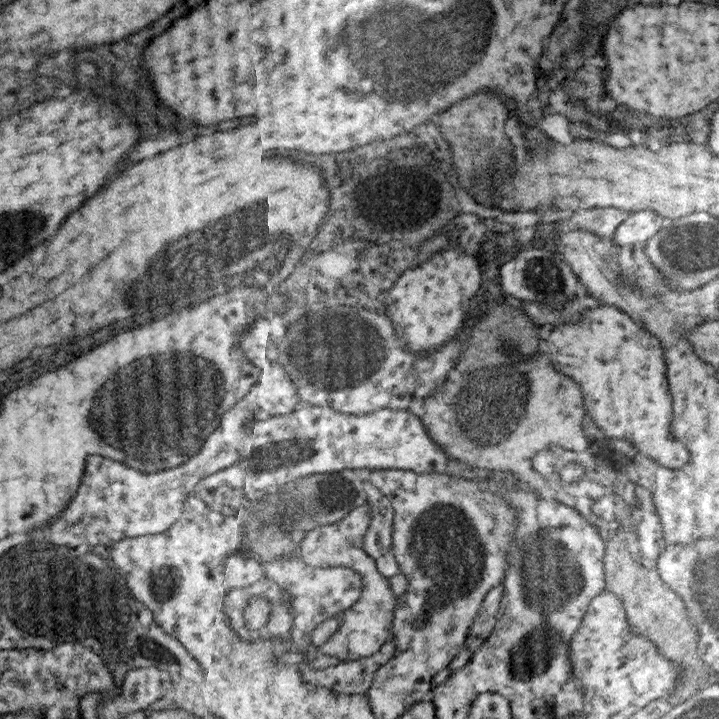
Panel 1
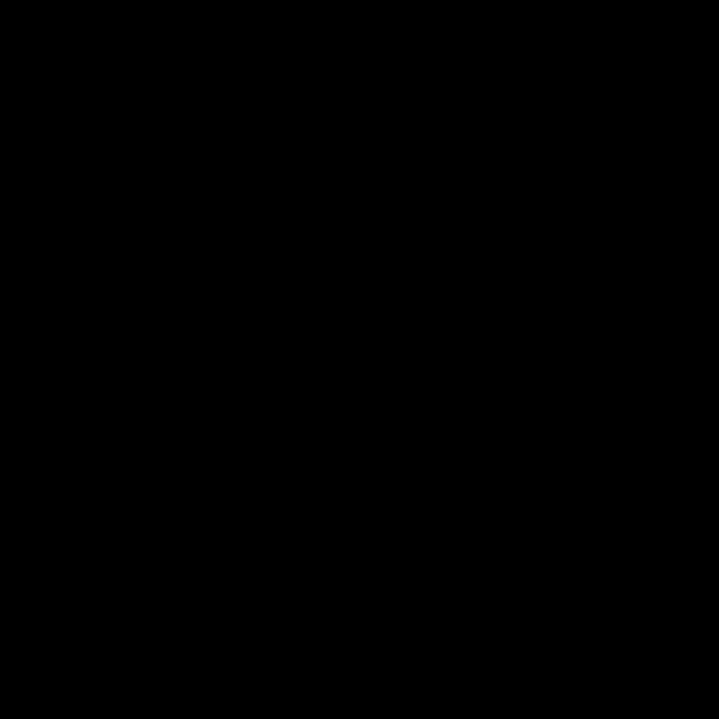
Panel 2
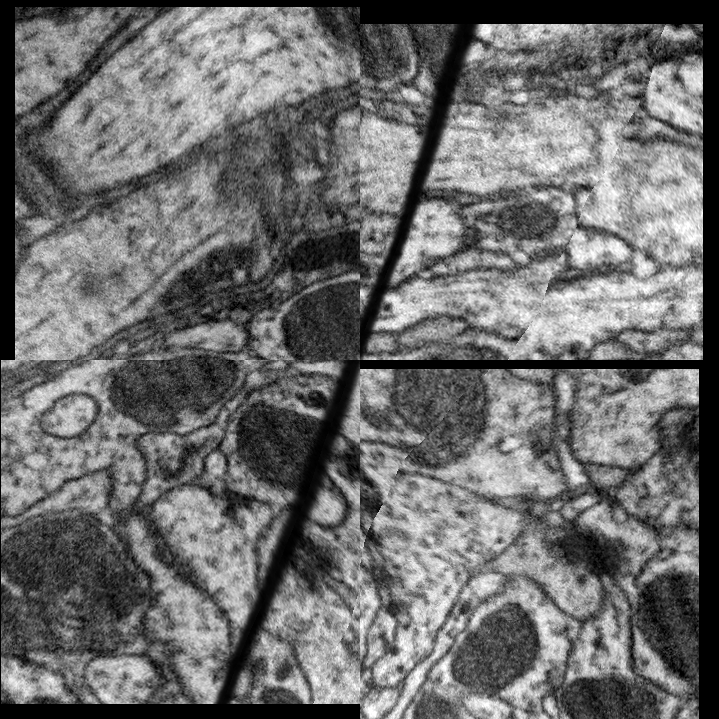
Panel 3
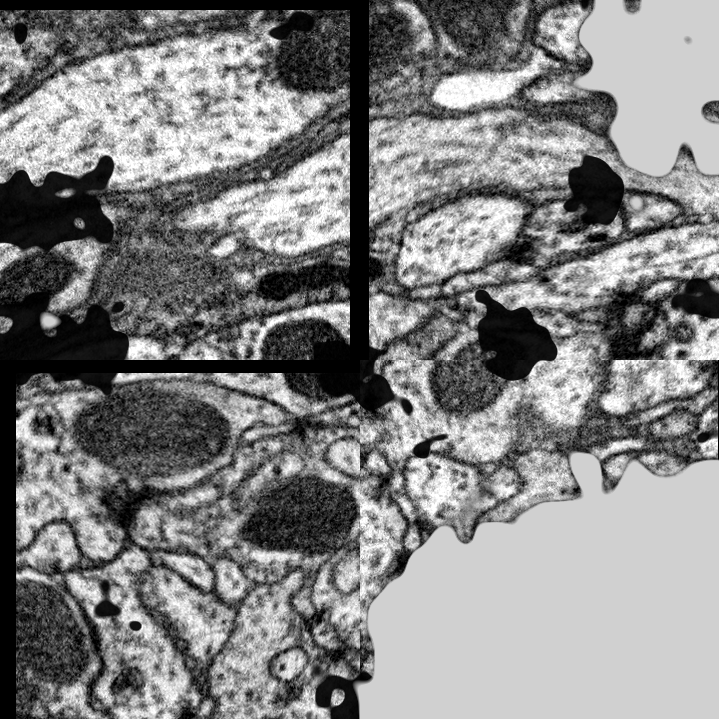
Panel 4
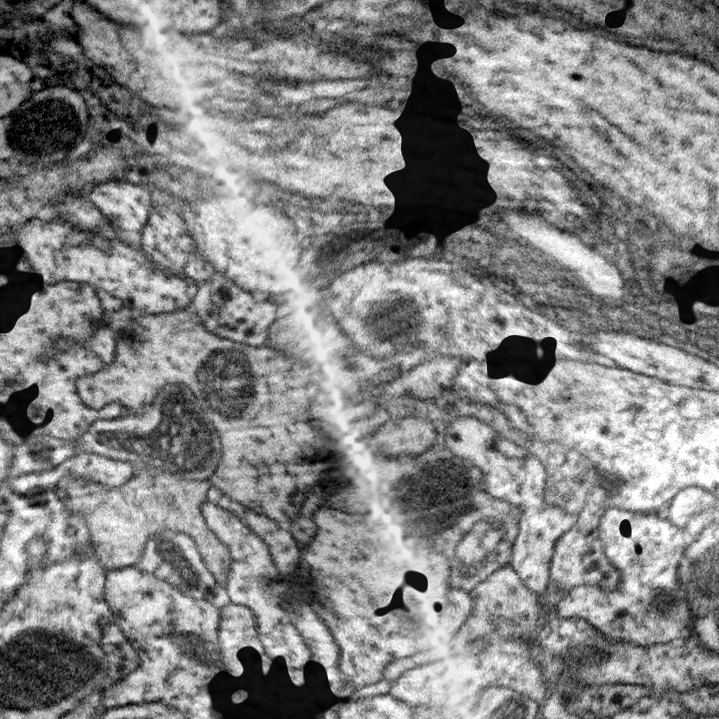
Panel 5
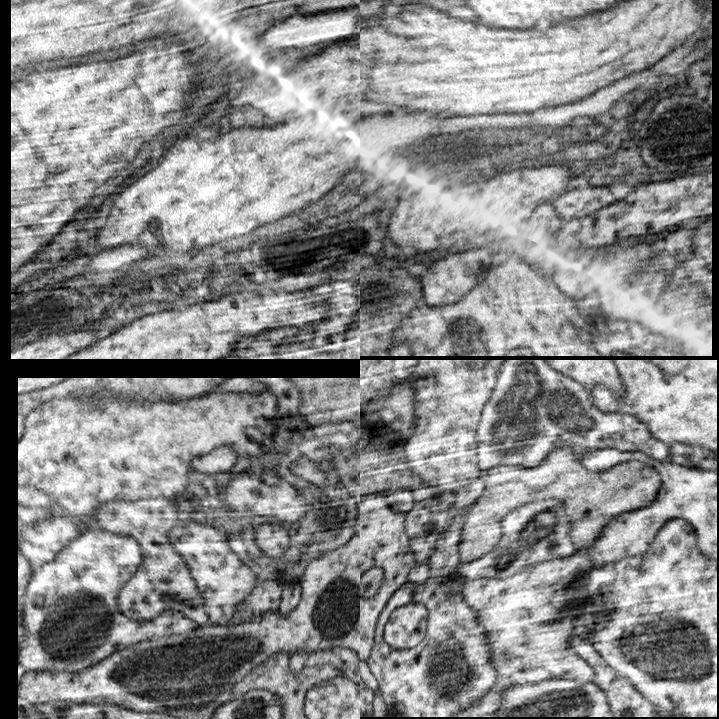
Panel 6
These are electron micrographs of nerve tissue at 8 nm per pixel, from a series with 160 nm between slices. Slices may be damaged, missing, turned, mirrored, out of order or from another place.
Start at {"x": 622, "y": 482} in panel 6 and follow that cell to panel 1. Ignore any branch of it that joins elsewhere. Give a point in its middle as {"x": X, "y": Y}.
{"x": 652, "y": 610}

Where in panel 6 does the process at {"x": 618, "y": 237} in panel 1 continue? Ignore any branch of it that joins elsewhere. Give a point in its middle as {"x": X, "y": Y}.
{"x": 577, "y": 203}

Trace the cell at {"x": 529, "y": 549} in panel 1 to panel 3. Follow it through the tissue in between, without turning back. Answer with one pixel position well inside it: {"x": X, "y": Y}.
{"x": 516, "y": 648}

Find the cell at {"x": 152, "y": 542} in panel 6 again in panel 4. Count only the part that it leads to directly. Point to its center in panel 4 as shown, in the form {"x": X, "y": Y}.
{"x": 197, "y": 570}

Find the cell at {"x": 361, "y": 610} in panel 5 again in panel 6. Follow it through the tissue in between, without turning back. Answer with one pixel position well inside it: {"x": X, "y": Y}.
{"x": 337, "y": 597}

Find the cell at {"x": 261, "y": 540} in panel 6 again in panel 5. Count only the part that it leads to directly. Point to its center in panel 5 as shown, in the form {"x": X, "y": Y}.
{"x": 477, "y": 545}

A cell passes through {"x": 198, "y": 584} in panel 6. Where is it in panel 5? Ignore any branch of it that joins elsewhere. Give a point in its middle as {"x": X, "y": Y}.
{"x": 510, "y": 474}

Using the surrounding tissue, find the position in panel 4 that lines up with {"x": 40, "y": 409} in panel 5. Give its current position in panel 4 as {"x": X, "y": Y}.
{"x": 687, "y": 406}

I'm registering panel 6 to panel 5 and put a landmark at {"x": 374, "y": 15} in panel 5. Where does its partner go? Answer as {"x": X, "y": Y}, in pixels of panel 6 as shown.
{"x": 349, "y": 24}

